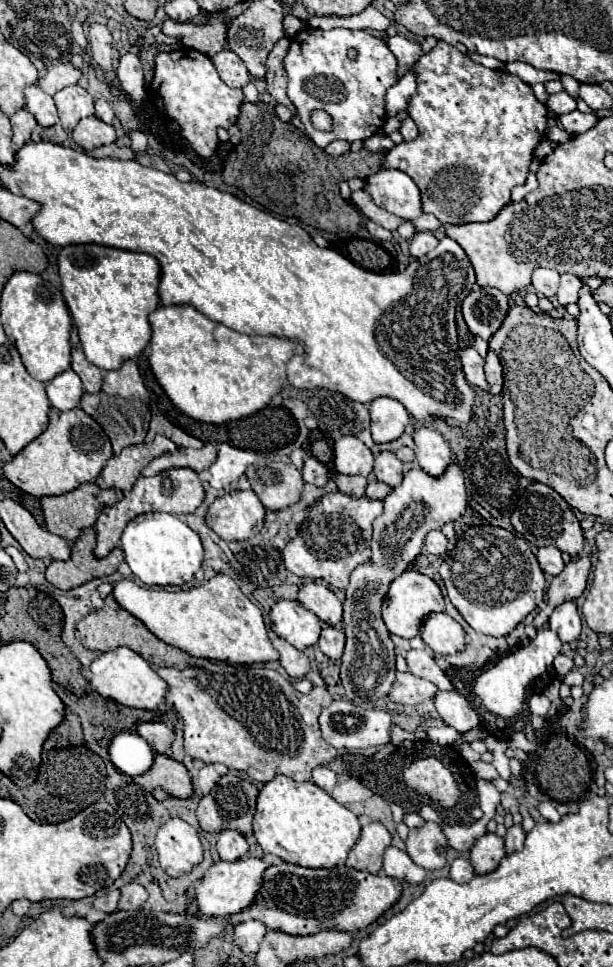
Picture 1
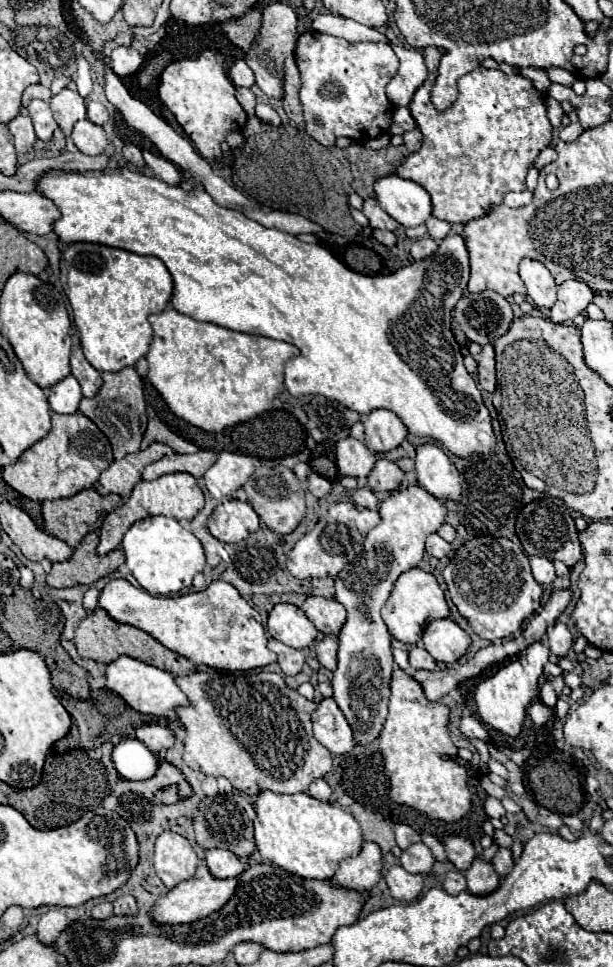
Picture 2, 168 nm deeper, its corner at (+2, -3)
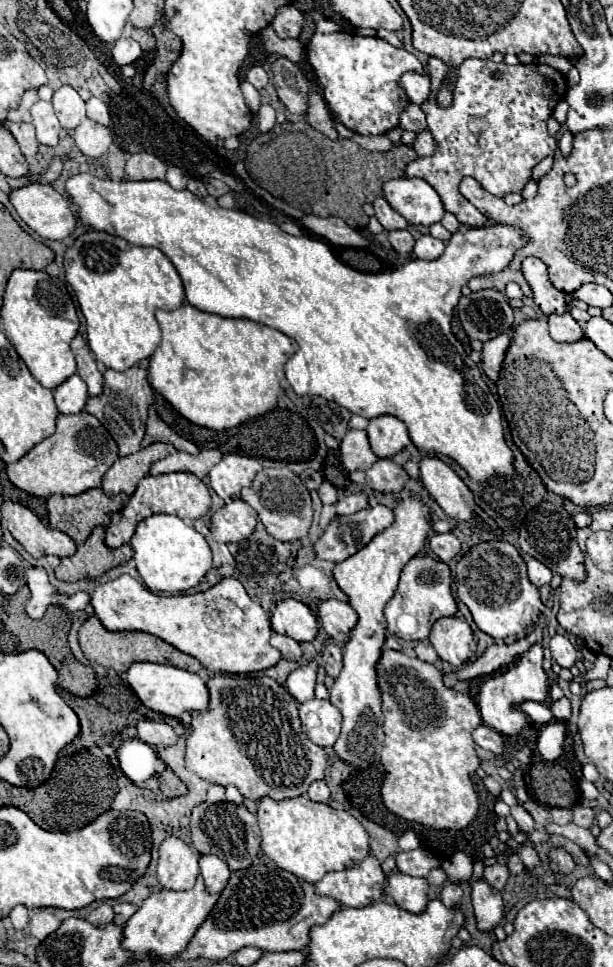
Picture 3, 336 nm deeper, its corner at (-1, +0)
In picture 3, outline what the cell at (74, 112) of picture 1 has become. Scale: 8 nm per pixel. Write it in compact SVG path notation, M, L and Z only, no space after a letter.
M62 86L52 96L56 116L66 130L74 130L86 118L86 104L72 86Z

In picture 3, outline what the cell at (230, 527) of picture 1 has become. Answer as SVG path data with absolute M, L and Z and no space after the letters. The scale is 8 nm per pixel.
M240 498L228 500L210 520L212 538L224 544L240 542L252 534L258 524L256 510Z

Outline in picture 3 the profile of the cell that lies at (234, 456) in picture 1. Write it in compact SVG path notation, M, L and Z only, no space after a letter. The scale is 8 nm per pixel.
M228 454L210 470L210 486L218 496L220 492L224 492L226 496L234 498L234 496L240 496L240 490L244 486L252 484L254 476L260 470L262 470L262 464L256 458Z

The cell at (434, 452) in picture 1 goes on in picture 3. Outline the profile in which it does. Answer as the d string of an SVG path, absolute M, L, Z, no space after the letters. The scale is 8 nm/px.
M424 456L420 462L420 480L450 518L468 520L472 516L474 496L446 462L436 456Z

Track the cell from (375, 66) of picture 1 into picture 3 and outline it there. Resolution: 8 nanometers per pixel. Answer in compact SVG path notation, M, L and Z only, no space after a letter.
M316 32L308 42L306 56L318 84L322 86L330 112L348 130L366 136L386 134L398 126L400 112L408 104L404 90L398 86L398 80L404 72L424 70L418 58L406 50L394 48L376 36L360 36L348 32Z

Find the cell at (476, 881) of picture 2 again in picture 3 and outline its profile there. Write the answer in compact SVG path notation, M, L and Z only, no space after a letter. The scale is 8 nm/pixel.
M484 878L472 882L472 904L478 928L484 932L494 930L504 916L504 904L500 892L492 888Z

